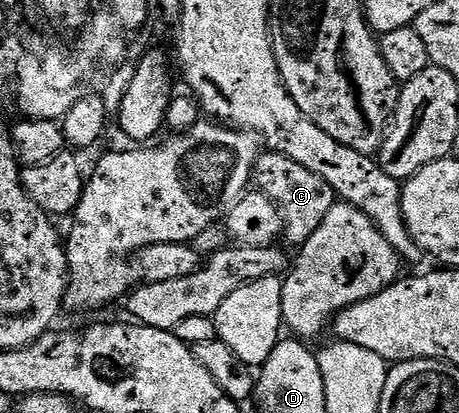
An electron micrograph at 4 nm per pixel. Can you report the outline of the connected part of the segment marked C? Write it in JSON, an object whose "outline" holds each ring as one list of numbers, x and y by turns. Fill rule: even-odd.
{"outline":[[265,152,258,157,253,166,252,185,260,193,265,194,281,213,281,225,283,227,284,241,289,241,294,248,304,246,305,241,323,224,323,216,331,212,335,195,333,189,325,180,315,176,313,172,307,172,301,164,295,164,295,160,287,160,287,156,279,156,272,152]]}

